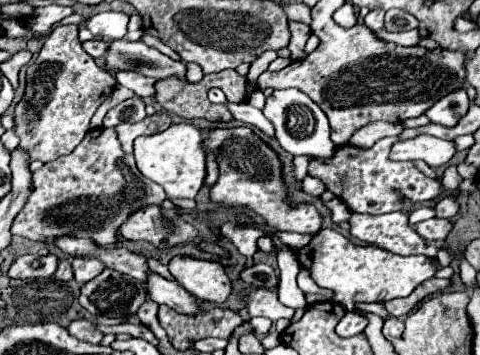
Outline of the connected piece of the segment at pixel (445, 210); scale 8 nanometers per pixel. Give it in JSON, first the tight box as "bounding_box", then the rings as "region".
{"bounding_box":[435,197,459,219],"region":[[[443,197],[443,199],[437,201],[435,209],[437,209],[437,217],[451,219],[459,211],[459,205],[457,205],[457,201],[453,197]]]}

